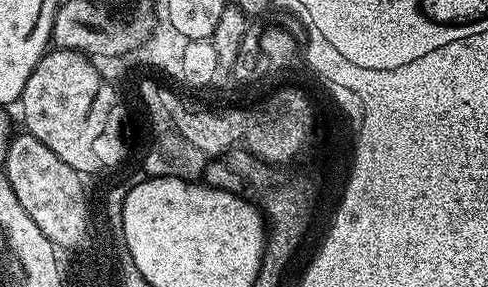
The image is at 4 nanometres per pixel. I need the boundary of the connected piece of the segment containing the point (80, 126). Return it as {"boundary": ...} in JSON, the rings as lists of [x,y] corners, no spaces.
{"boundary":[[[50,48],[41,57],[35,71],[31,71],[27,87],[23,87],[19,108],[25,120],[24,128],[39,139],[39,143],[51,147],[51,151],[59,145],[61,131],[83,131],[83,143],[89,149],[93,137],[97,137],[97,125],[101,125],[101,121],[85,121],[89,105],[93,105],[93,93],[97,93],[97,77],[92,60],[84,53]]]}

